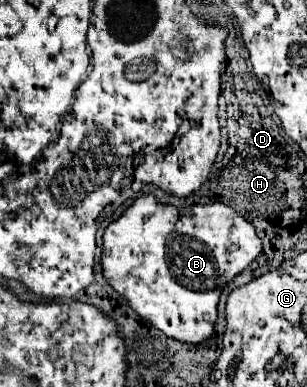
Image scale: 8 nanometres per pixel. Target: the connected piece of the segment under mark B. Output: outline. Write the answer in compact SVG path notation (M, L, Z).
M147 193L135 199L135 203L105 229L101 267L109 285L145 321L153 323L167 337L197 345L213 335L217 303L223 287L233 281L233 277L239 275L261 253L261 249L263 245L253 225L229 205L211 203L177 209L159 203L151 193Z

